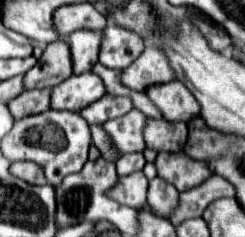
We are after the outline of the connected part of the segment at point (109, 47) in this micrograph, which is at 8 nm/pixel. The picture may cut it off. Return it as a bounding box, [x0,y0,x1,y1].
[100,25,144,69]

